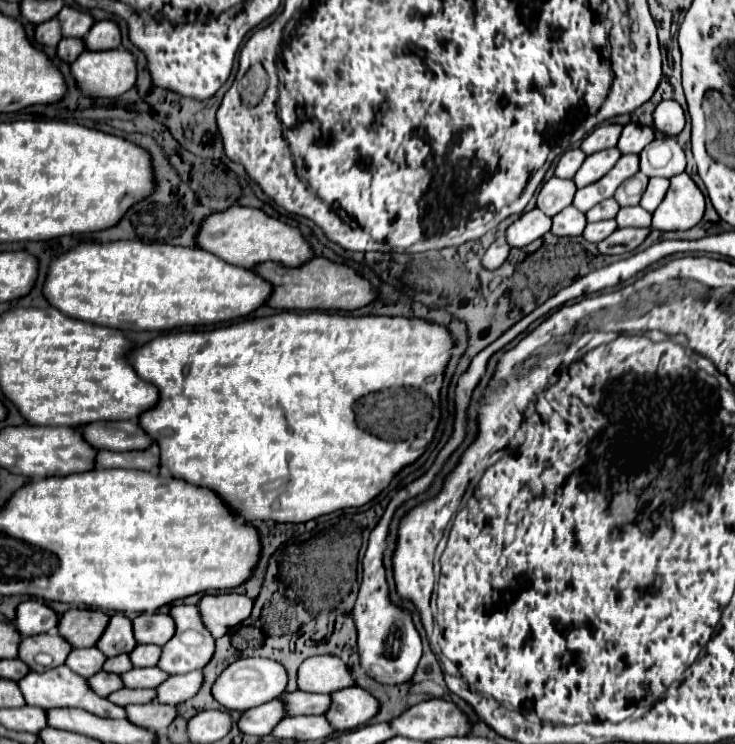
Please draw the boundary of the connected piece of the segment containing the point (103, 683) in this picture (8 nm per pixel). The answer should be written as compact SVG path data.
M100 671L98 675L90 677L90 687L94 687L94 691L98 691L98 695L108 697L110 693L114 693L114 691L122 689L122 687L124 687L124 683L122 683L122 677L120 677L120 675Z

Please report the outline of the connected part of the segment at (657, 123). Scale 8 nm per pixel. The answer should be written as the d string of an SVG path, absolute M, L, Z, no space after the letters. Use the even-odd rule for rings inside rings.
M662 101L654 111L654 127L664 135L678 135L686 125L684 109L678 101Z

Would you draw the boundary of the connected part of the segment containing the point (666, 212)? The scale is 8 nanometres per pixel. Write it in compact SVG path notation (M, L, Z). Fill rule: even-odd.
M688 173L670 179L670 191L652 215L652 229L680 231L692 229L704 215L704 195Z

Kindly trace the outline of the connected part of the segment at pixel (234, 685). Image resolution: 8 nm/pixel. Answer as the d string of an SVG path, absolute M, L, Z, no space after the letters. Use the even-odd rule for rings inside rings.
M248 657L248 659L238 659L234 661L222 675L216 679L212 691L214 697L220 705L226 709L238 709L238 711L248 711L252 707L258 707L262 703L268 703L280 695L286 693L288 685L288 673L286 667L278 661L264 659L264 657Z

